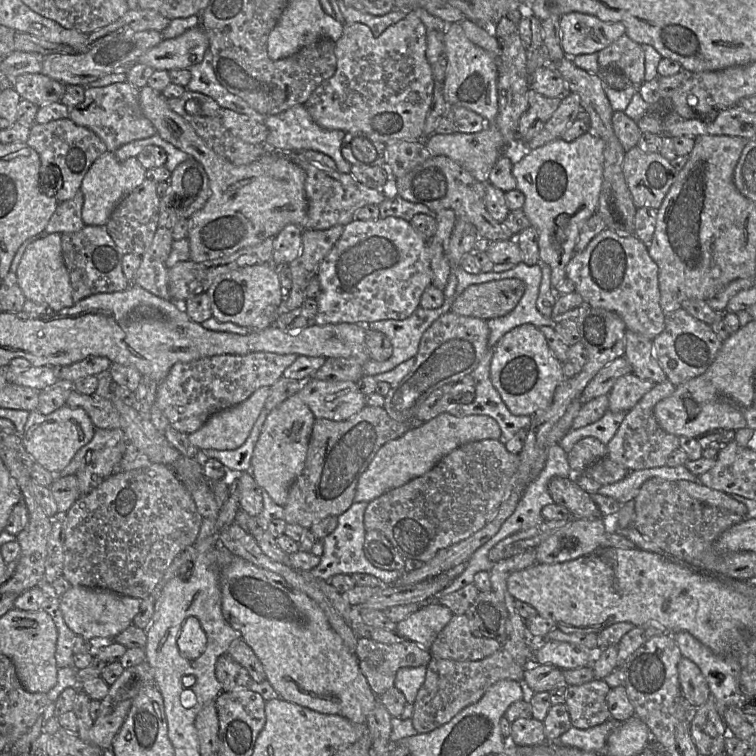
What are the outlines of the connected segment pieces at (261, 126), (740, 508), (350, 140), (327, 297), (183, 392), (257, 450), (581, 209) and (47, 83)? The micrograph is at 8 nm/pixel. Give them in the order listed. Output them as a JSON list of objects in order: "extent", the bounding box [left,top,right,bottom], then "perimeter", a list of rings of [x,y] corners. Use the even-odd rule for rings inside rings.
[{"extent":[221,109,268,145],"perimeter":[[[222,109],[221,117],[225,128],[234,136],[250,144],[265,145],[268,135],[265,123],[256,122],[249,116],[230,109]]]},{"extent":[677,480,747,516],"perimeter":[[[679,480],[677,484],[692,498],[704,504],[723,508],[740,516],[745,516],[747,513],[747,507],[743,503],[733,499],[731,495],[711,489],[699,481]]]},{"extent":[341,132,385,166],"perimeter":[[[363,132],[345,133],[341,152],[351,165],[384,166],[385,144]]]},{"extent":[314,217,432,325],"perimeter":[[[398,217],[354,219],[343,226],[340,238],[320,263],[317,278],[321,289],[314,322],[318,325],[339,323],[365,325],[379,320],[404,320],[419,307],[424,290],[432,283],[429,241],[421,236],[410,222]]]},{"extent":[156,352,297,434],"perimeter":[[[252,352],[176,363],[158,383],[156,405],[175,429],[191,434],[213,414],[244,402],[260,387],[271,387],[297,357],[296,354]]]},{"extent":[249,393,315,507],"perimeter":[[[297,393],[272,410],[263,424],[253,451],[249,472],[277,505],[284,507],[292,484],[305,467],[315,420],[312,411]]]},{"extent":[513,132,604,297],"perimeter":[[[587,132],[571,142],[557,138],[541,147],[527,149],[513,163],[516,189],[525,195],[522,210],[539,234],[540,261],[551,268],[551,286],[556,297],[561,295],[556,288],[566,278],[566,266],[576,254],[574,247],[581,229],[597,212],[603,172],[604,141]],[[560,215],[566,217],[565,226],[560,226]]]},{"extent":[12,73,66,107],"perimeter":[[[42,73],[20,75],[12,81],[12,87],[22,99],[38,107],[60,102],[66,90],[65,84]]]}]

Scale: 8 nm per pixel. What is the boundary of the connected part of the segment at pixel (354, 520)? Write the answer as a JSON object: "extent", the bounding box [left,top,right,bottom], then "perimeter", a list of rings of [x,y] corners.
{"extent":[310,502,405,585],"perimeter":[[[354,502],[346,512],[338,516],[337,528],[321,541],[323,554],[320,556],[320,563],[310,570],[313,576],[330,581],[335,575],[362,573],[380,579],[385,585],[393,585],[405,573],[377,568],[365,556],[363,546],[367,530],[364,524],[364,514],[367,504],[366,502]]]}

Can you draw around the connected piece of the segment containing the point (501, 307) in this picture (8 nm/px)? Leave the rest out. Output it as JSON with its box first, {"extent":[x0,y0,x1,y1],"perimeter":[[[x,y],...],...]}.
{"extent":[450,278,525,320],"perimeter":[[[516,278],[468,286],[453,302],[450,312],[490,320],[509,314],[519,303],[525,284]]]}

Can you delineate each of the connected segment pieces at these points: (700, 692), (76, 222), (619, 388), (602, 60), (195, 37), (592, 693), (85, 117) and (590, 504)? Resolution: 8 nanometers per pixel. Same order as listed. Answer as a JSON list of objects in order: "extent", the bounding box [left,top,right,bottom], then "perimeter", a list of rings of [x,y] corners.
[{"extent":[677,657,710,708],"perimeter":[[[681,657],[677,665],[682,697],[690,708],[700,708],[710,698],[710,690],[699,667],[691,660]]]},{"extent":[45,192,85,233],"perimeter":[[[78,192],[72,199],[59,203],[45,231],[50,233],[75,233],[85,227],[82,219],[84,197]]]},{"extent":[608,373,655,412],"perimeter":[[[634,373],[620,377],[608,393],[608,411],[627,412],[654,387],[655,383],[638,378]]]},{"extent":[597,34,645,86],"perimeter":[[[627,34],[597,52],[600,69],[617,67],[621,69],[635,86],[645,81],[645,54],[641,44]]]},{"extent":[137,24,209,70],"perimeter":[[[200,24],[176,38],[162,40],[137,62],[155,70],[189,69],[203,60],[208,49],[209,40]]]},{"extent":[564,680,610,729],"perimeter":[[[603,680],[567,686],[564,705],[570,716],[571,725],[577,729],[588,729],[610,719],[606,697],[609,686]]]},{"extent":[68,81,157,152],"perimeter":[[[128,81],[104,87],[86,87],[83,102],[77,107],[69,108],[68,118],[98,135],[110,152],[115,152],[129,142],[157,134],[156,128],[141,109],[139,88]]]},{"extent":[548,477,602,519],"perimeter":[[[553,477],[548,484],[553,501],[565,507],[574,519],[602,518],[602,513],[590,494],[570,477]]]}]

